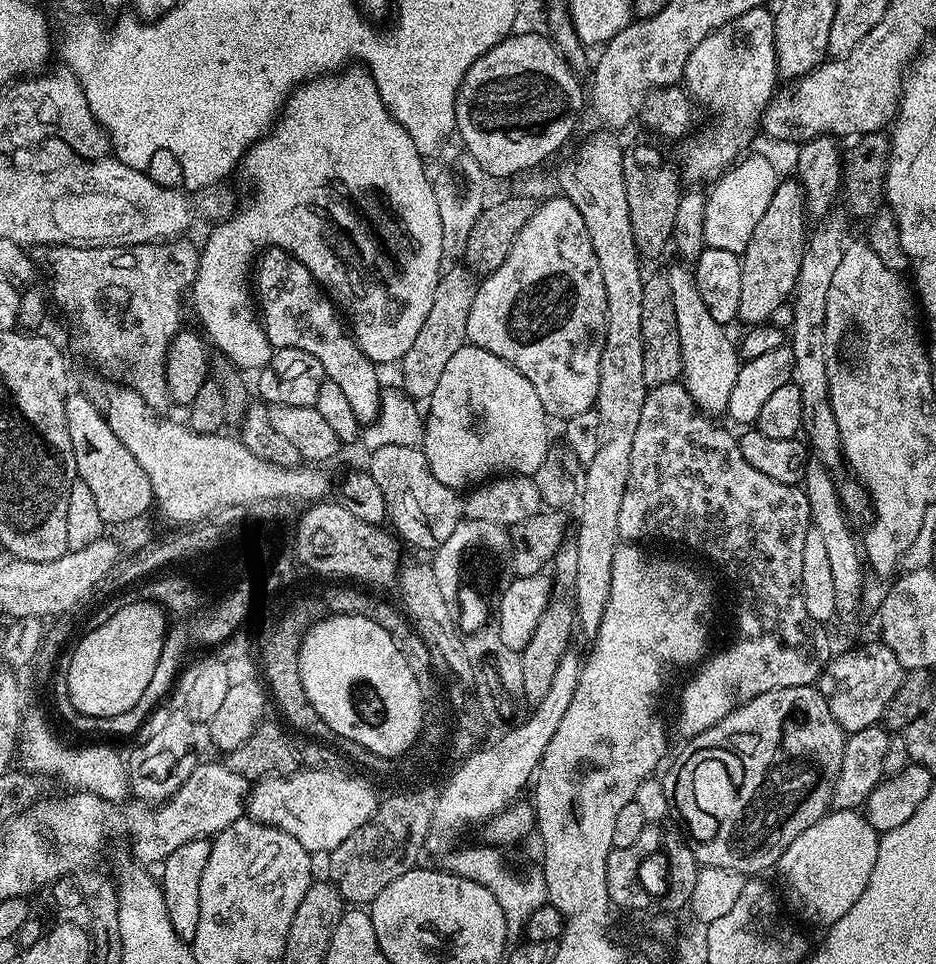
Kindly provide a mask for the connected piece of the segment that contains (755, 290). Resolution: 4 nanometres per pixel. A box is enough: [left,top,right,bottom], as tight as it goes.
[738,178,806,325]

